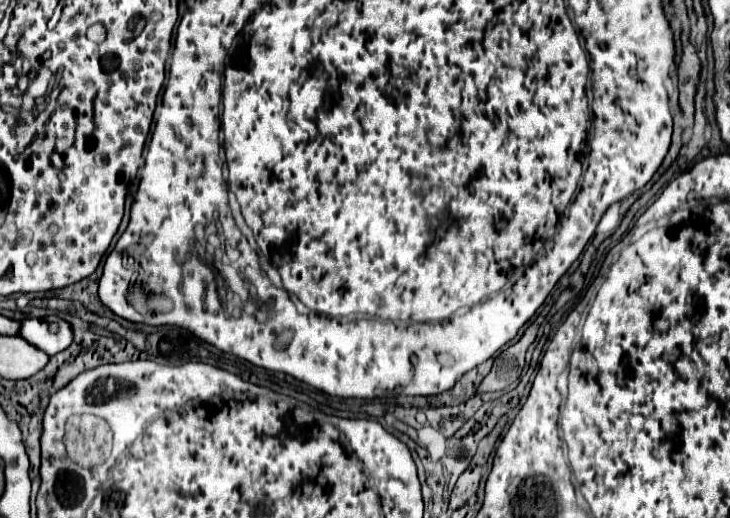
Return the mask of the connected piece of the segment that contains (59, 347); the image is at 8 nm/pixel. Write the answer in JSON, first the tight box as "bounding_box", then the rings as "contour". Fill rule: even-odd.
{"bounding_box":[20,316,72,356],"contour":[[[48,316],[48,318],[26,318],[20,322],[20,336],[26,338],[32,346],[38,346],[38,350],[44,350],[48,356],[54,356],[70,346],[72,342],[72,330],[70,324],[62,318]],[[50,322],[58,324],[58,330],[50,330]]]}

